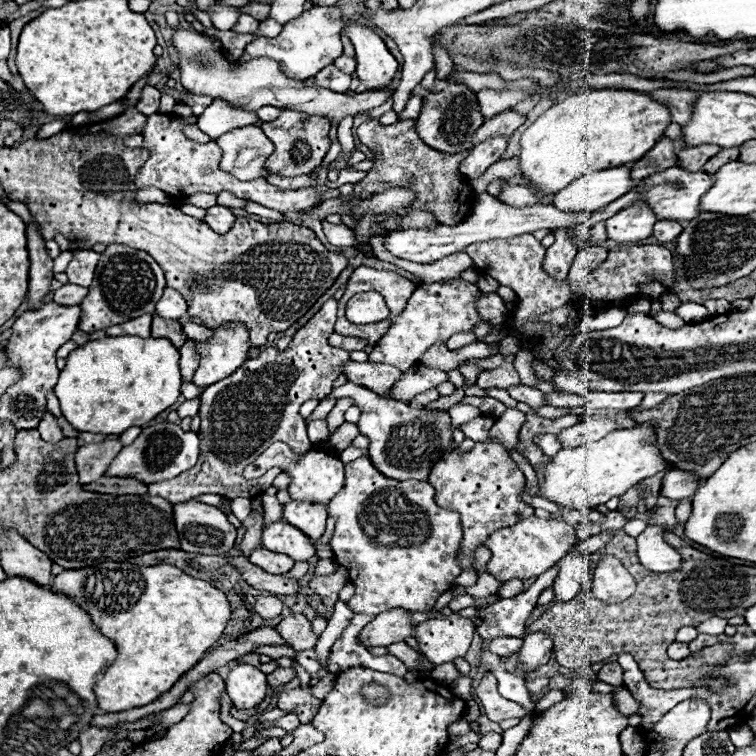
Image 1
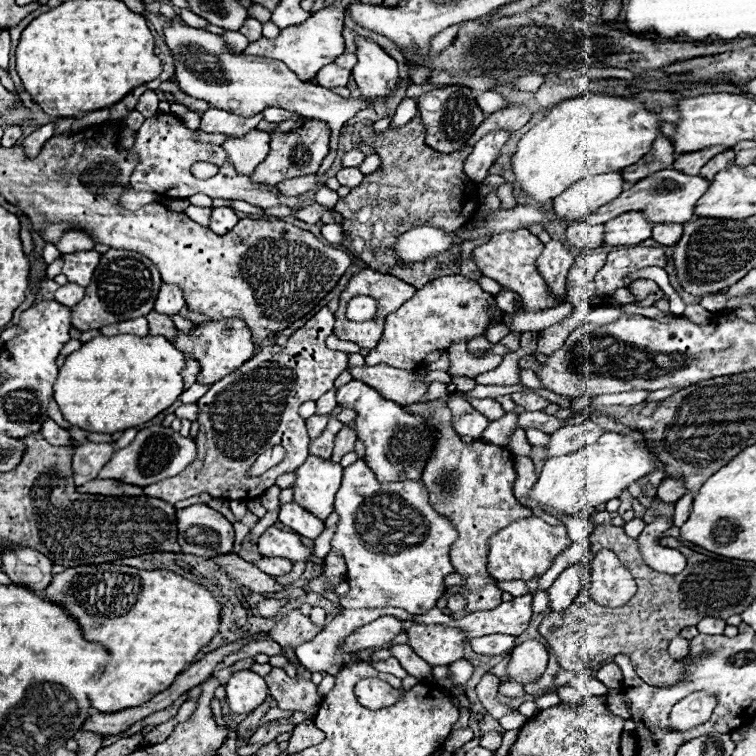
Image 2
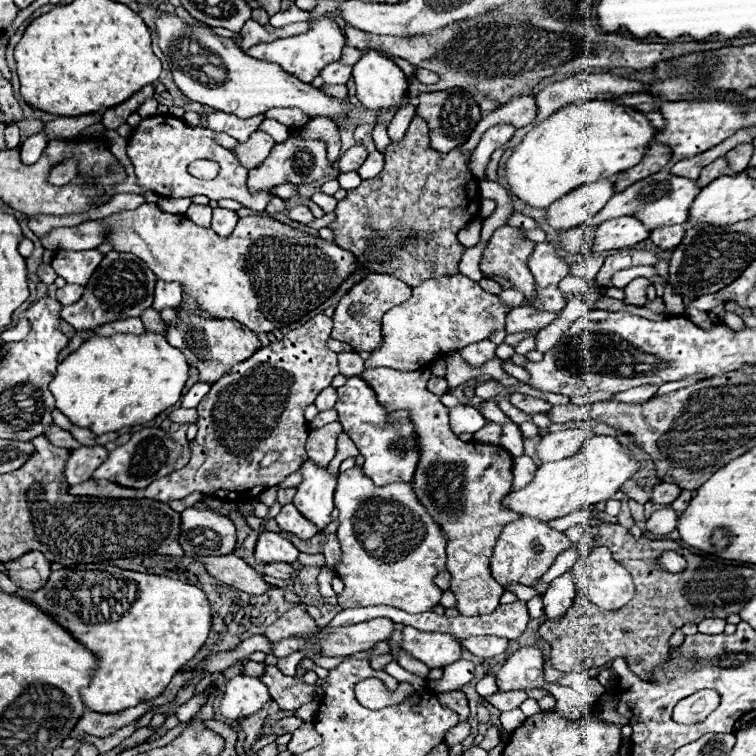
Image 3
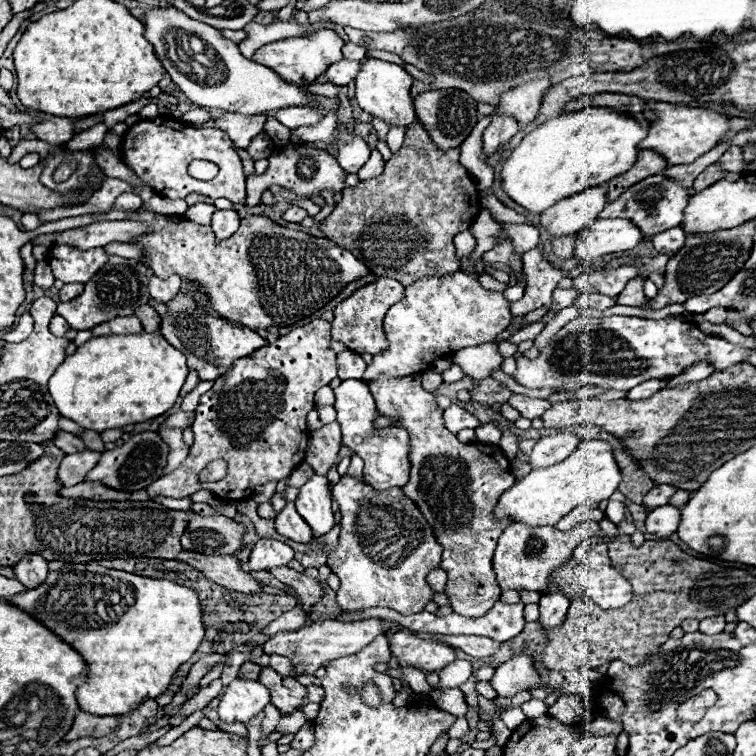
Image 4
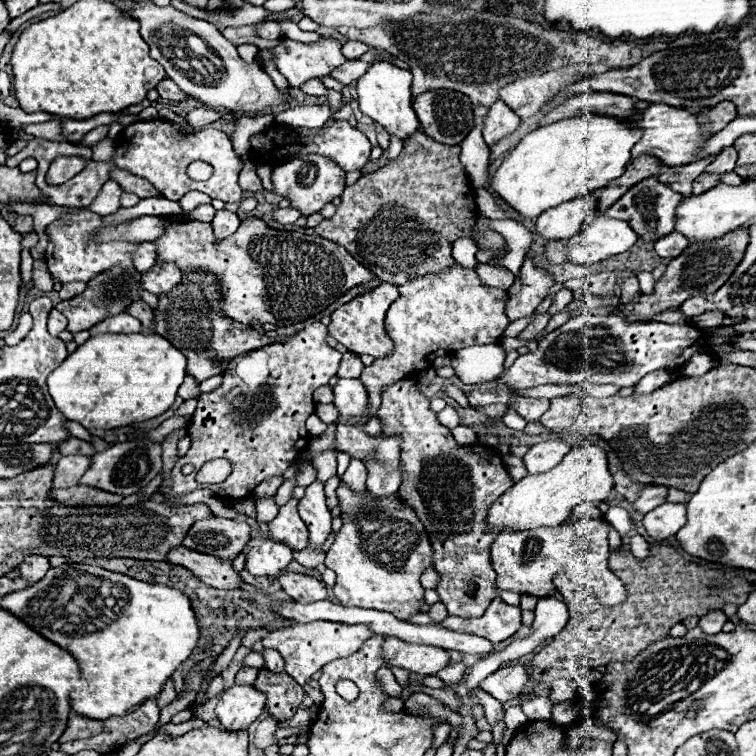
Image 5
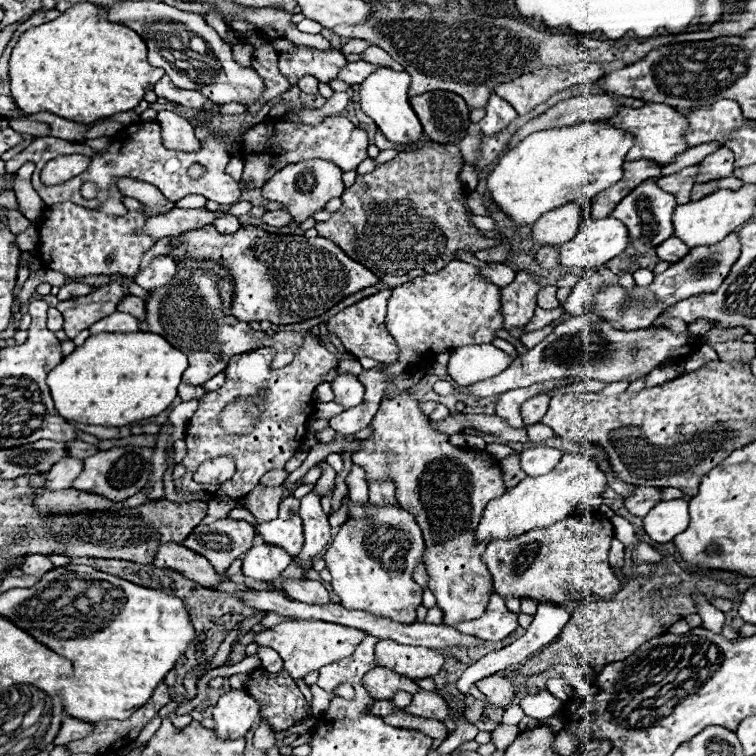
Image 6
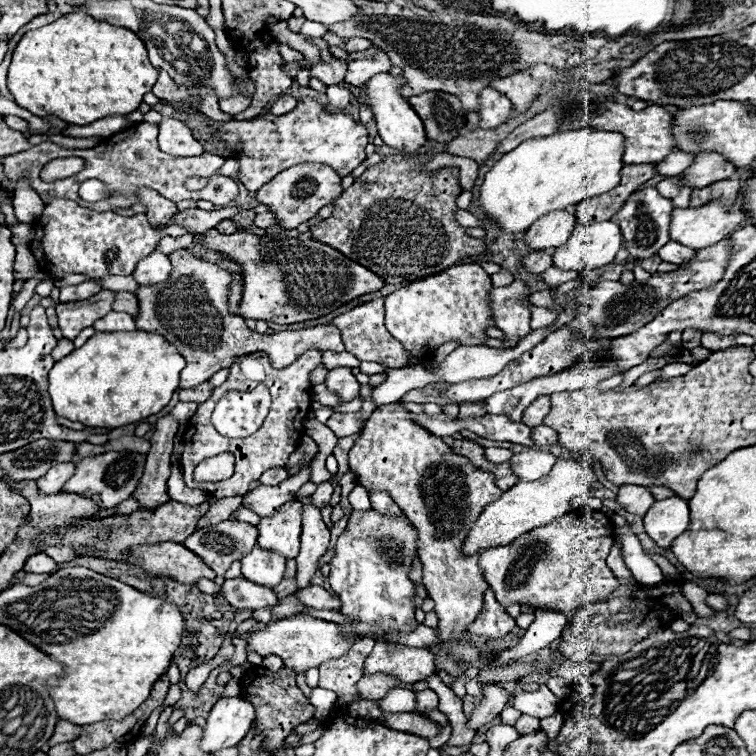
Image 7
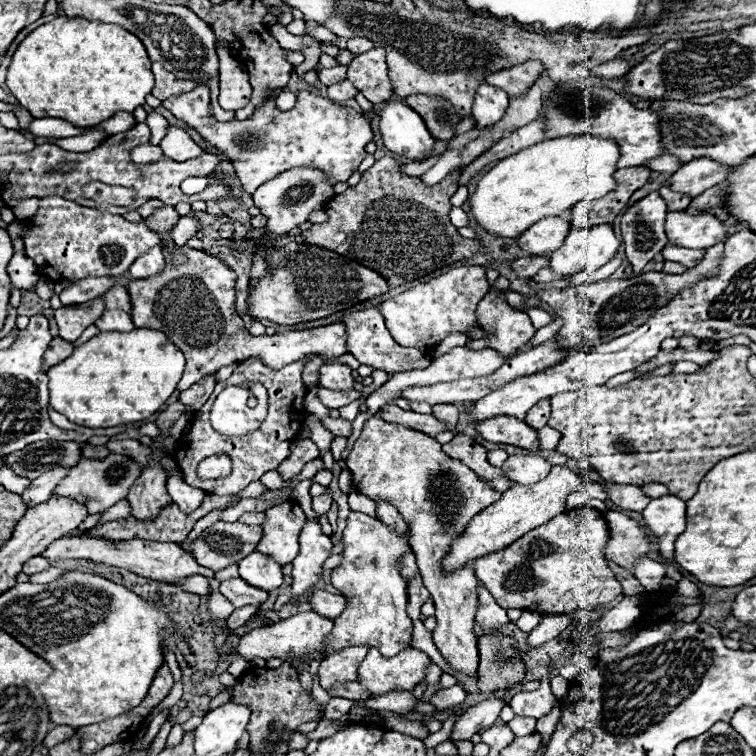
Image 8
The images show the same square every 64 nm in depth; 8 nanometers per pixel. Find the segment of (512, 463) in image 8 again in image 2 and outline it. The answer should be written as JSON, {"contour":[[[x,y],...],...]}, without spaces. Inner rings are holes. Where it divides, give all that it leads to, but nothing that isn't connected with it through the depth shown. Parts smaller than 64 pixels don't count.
{"contour":[[[590,418],[584,424],[564,426],[556,432],[552,432],[550,444],[546,446],[546,454],[548,454],[548,458],[554,458],[554,456],[562,456],[566,452],[576,452],[584,444],[598,440],[598,436],[602,436],[604,432],[606,430],[602,426],[598,426],[596,422],[592,422]]]}

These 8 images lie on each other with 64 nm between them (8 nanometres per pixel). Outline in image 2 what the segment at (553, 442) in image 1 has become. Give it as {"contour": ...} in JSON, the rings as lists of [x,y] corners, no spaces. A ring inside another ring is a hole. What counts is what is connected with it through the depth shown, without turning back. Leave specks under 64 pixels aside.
{"contour":[[[528,430],[526,438],[534,446],[548,446],[548,442],[550,442],[550,436],[544,434],[544,432],[540,432],[540,430]]]}

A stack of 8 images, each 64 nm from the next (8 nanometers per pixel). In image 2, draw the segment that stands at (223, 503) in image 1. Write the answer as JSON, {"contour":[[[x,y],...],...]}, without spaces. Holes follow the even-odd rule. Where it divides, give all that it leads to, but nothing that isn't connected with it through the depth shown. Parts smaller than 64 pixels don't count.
{"contour":[[[206,493],[198,494],[196,496],[192,496],[186,500],[177,502],[174,507],[176,509],[182,509],[188,507],[192,504],[208,504],[213,499],[212,496]]]}

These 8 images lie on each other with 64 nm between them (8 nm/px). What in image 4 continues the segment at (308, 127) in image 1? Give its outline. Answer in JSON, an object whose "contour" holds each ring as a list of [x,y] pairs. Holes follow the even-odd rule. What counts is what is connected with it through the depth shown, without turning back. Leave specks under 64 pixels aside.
{"contour":[[[288,144],[282,148],[276,148],[272,156],[268,158],[268,168],[264,174],[250,174],[248,176],[248,206],[256,206],[260,202],[262,192],[266,192],[272,184],[278,184],[282,188],[288,188],[290,192],[302,194],[302,196],[318,196],[324,188],[332,188],[334,192],[344,190],[344,178],[346,172],[338,166],[338,162],[324,150],[312,148],[310,144]]]}

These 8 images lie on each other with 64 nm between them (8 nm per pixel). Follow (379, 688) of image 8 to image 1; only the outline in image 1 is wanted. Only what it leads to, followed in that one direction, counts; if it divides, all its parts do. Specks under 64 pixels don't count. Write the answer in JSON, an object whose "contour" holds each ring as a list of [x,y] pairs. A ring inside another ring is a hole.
{"contour":[[[458,612],[420,622],[416,626],[416,640],[420,642],[420,652],[432,664],[444,664],[464,656],[472,644],[472,634],[472,620],[460,616]]]}

